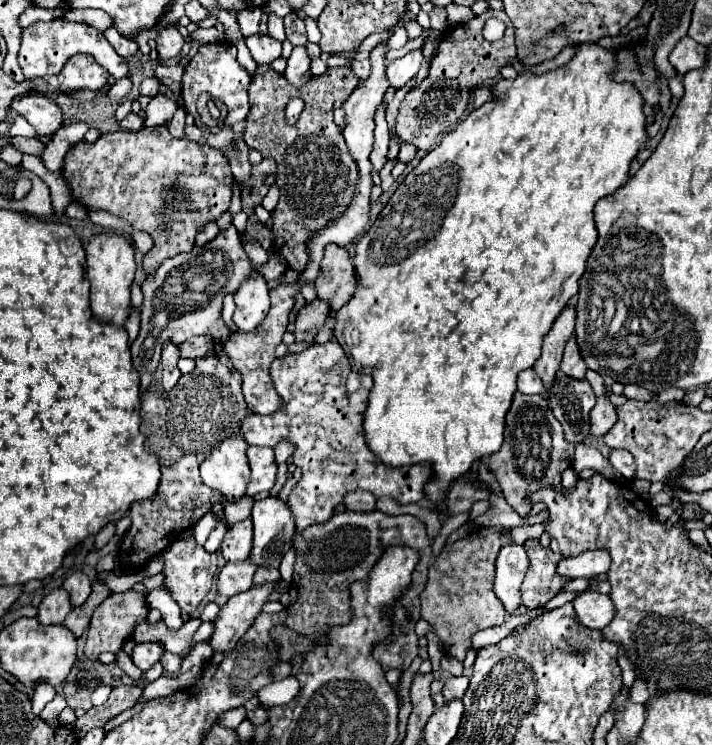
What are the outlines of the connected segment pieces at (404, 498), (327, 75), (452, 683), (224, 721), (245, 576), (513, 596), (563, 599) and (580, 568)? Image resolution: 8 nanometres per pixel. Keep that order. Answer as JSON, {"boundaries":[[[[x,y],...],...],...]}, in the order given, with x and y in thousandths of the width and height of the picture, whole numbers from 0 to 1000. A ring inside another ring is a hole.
{"boundaries":[[[[473,455],[386,482],[378,493],[378,503],[397,541],[381,557],[350,557],[338,570],[338,584],[350,597],[386,600],[392,592],[414,597],[412,619],[426,638],[409,656],[403,681],[409,683],[417,713],[440,702],[462,699],[468,694],[468,681],[482,672],[485,662],[501,654],[521,659],[527,667],[552,667],[560,675],[586,675],[597,667],[594,654],[605,643],[605,624],[591,621],[541,630],[532,619],[518,619],[507,562],[524,509],[493,498],[490,479],[482,474]]],[[[361,87],[350,114],[353,149],[344,160],[344,192],[361,200],[369,211],[383,211],[389,219],[389,248],[395,267],[381,283],[389,337],[403,348],[406,358],[426,364],[434,353],[431,323],[445,310],[473,294],[496,270],[504,238],[501,219],[490,208],[479,173],[468,162],[468,138],[487,133],[504,114],[496,95],[482,90],[459,90],[448,103],[437,103],[423,119],[414,119],[400,103],[383,95],[381,87]],[[412,130],[426,133],[428,144],[414,168],[400,165],[400,141]]],[[[647,906],[647,909],[633,909],[625,914],[625,922],[622,922],[622,933],[628,941],[636,941],[636,938],[647,938],[653,933],[659,922],[659,909]]],[[[333,949],[333,952],[322,954],[322,957],[310,957],[305,970],[308,970],[308,973],[316,973],[316,976],[322,976],[322,979],[330,979],[341,965],[344,965],[344,952],[341,952],[341,949]]],[[[350,750],[336,756],[319,756],[305,774],[305,799],[327,801],[347,793],[355,783],[358,766],[361,764],[355,764],[355,756]]],[[[712,732],[698,748],[695,769],[695,796],[709,812],[709,820],[718,826],[732,815],[732,783],[743,764],[740,742],[732,732]]],[[[789,795],[770,807],[761,816],[765,817],[765,820],[772,820],[774,817],[787,815],[796,808],[803,808],[810,796],[812,795]]],[[[838,737],[838,740],[822,740],[810,748],[796,748],[782,758],[782,769],[788,769],[791,774],[799,777],[810,777],[810,774],[838,774],[853,769],[858,756],[858,748],[850,737]]]]}

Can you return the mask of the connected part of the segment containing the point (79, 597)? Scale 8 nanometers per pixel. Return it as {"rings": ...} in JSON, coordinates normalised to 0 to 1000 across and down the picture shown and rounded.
{"rings":[[[108,766],[105,772],[94,772],[91,780],[88,780],[88,788],[97,793],[100,799],[100,812],[103,815],[111,815],[122,807],[122,801],[129,795],[129,780],[125,777],[125,772]]]}

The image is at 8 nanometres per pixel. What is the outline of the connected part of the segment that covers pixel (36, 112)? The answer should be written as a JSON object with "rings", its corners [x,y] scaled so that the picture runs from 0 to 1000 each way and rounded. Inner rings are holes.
{"rings":[[[35,125],[18,136],[15,149],[35,157],[55,181],[74,181],[86,170],[86,146],[58,125]]]}

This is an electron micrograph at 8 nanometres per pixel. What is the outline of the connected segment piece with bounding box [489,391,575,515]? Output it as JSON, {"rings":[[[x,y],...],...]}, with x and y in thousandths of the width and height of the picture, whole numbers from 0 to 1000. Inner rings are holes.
{"rings":[[[726,525],[721,533],[721,544],[712,554],[706,600],[695,611],[690,611],[687,630],[698,640],[712,675],[729,691],[740,691],[749,681],[740,667],[763,656],[765,651],[785,654],[791,632],[805,627],[805,608],[808,597],[799,597],[791,589],[788,568],[777,560],[771,541],[760,530],[735,530]]]}

